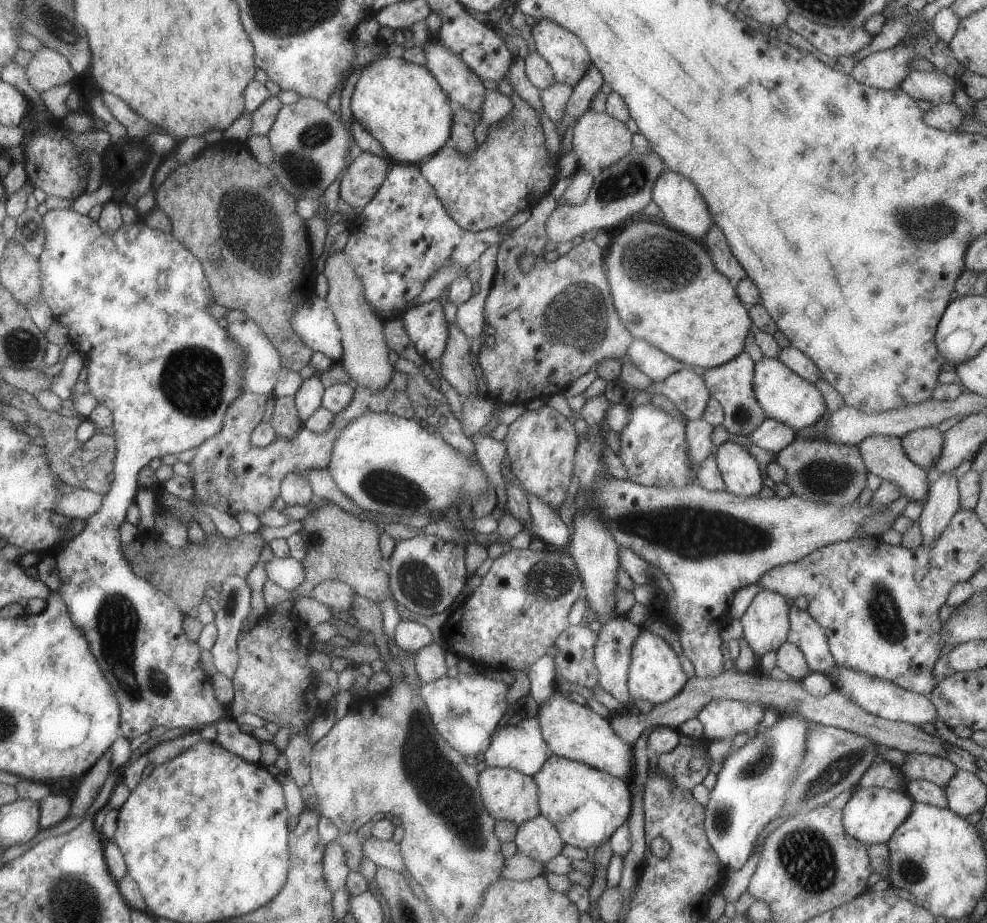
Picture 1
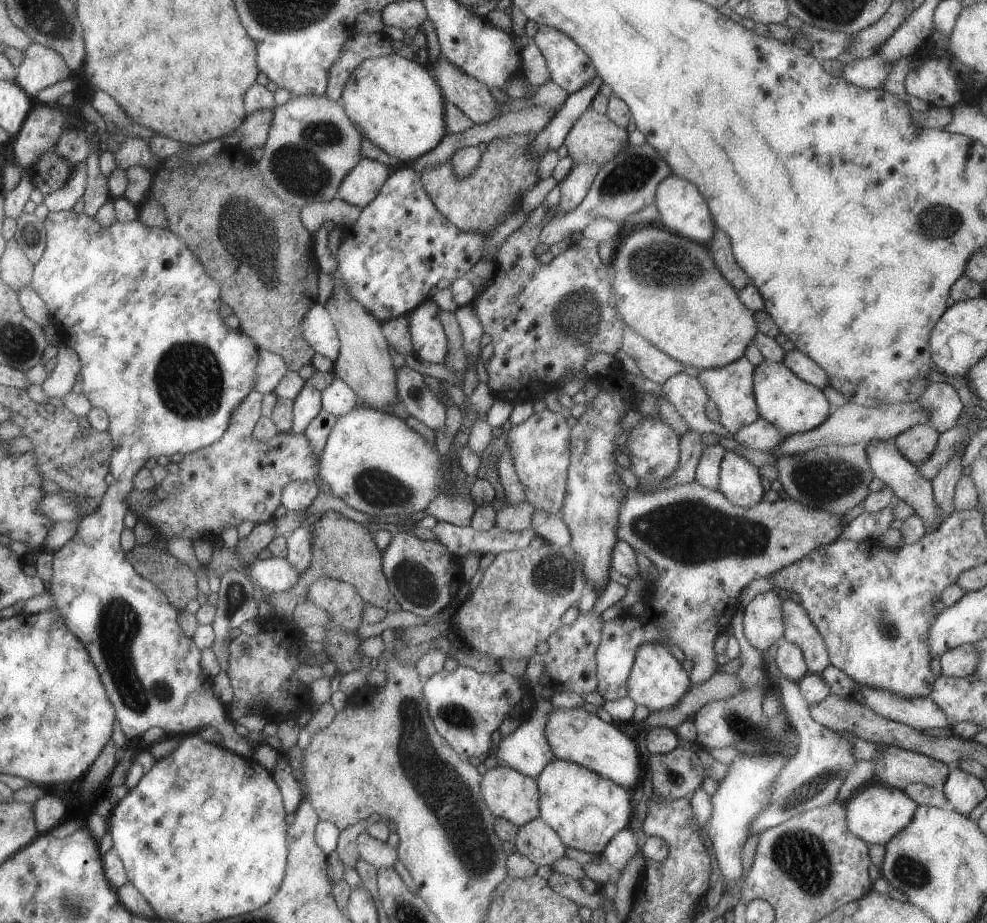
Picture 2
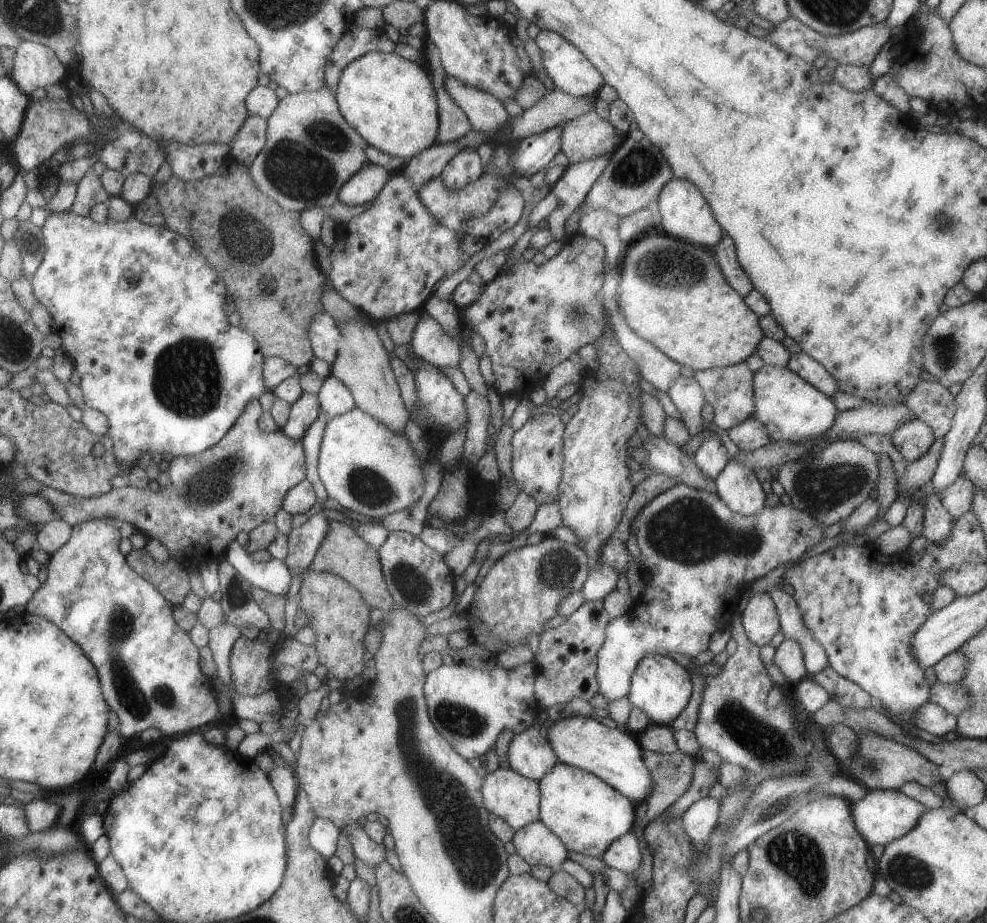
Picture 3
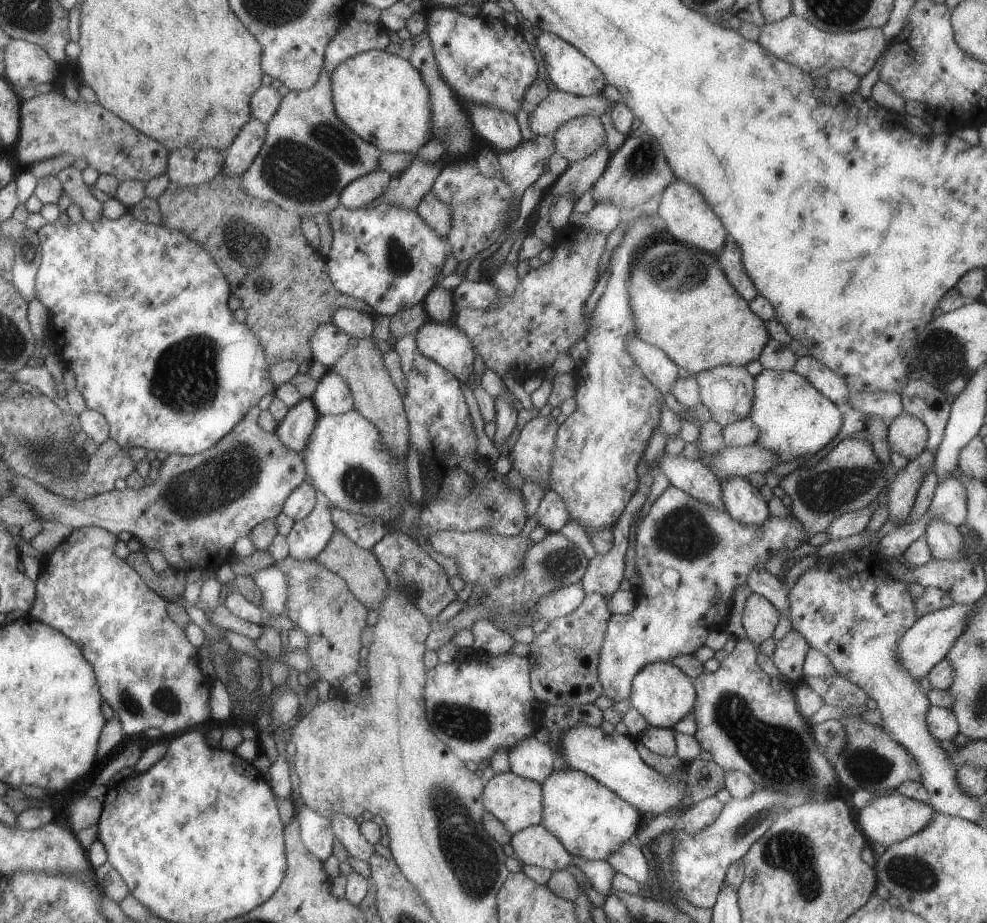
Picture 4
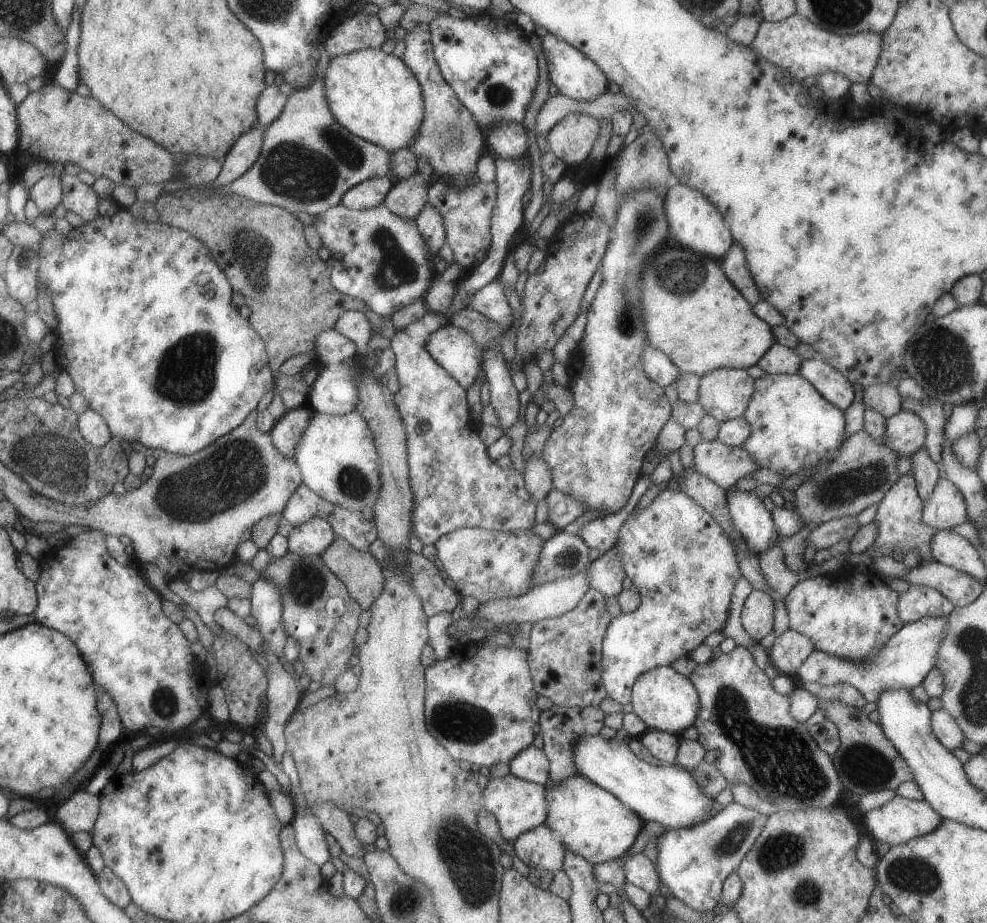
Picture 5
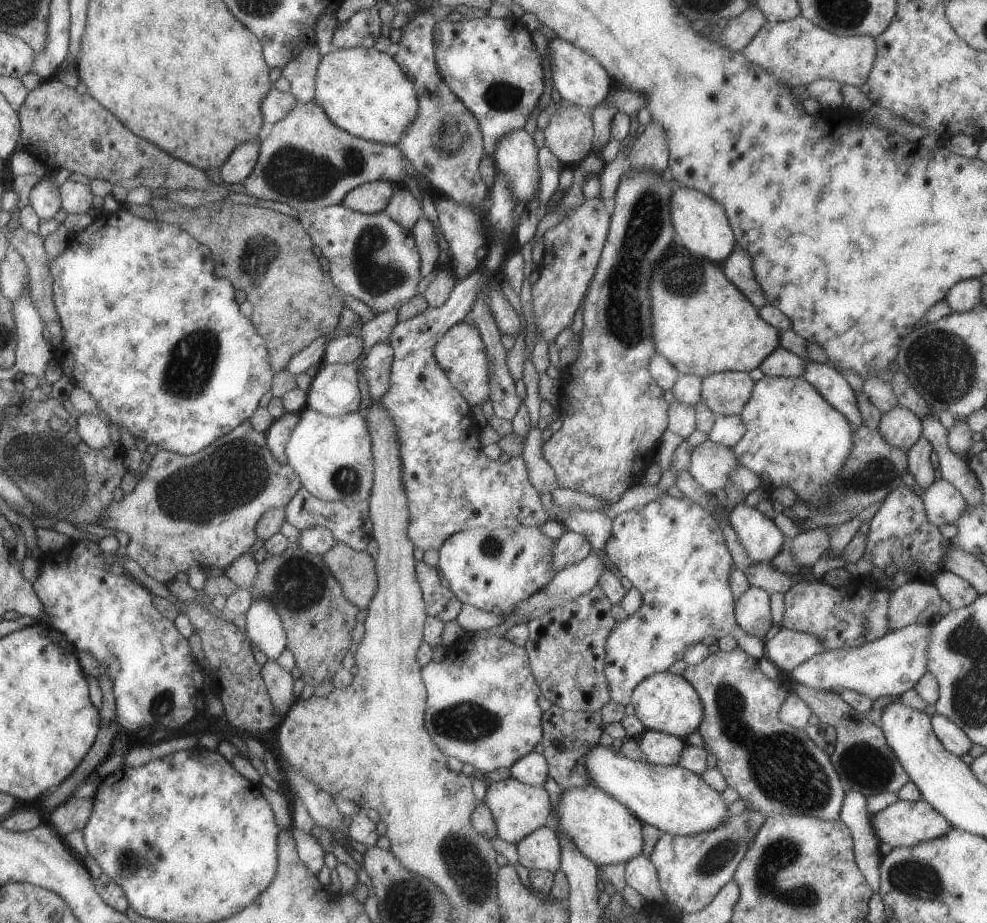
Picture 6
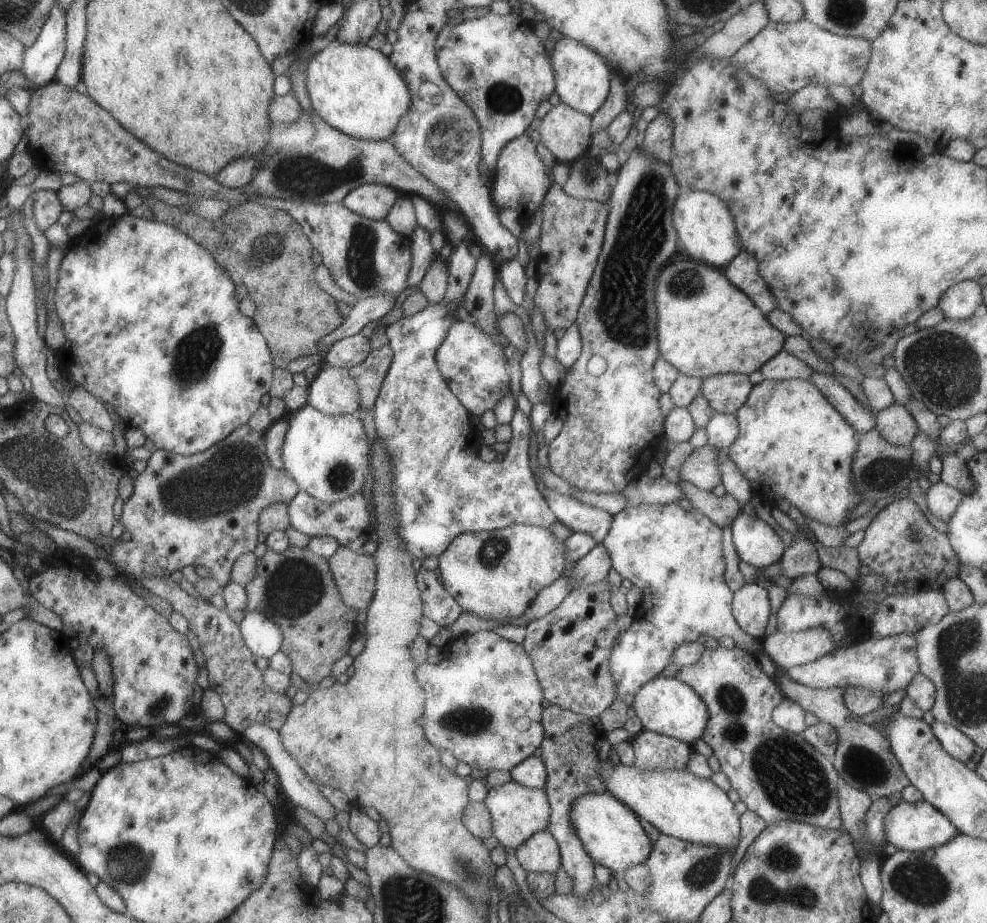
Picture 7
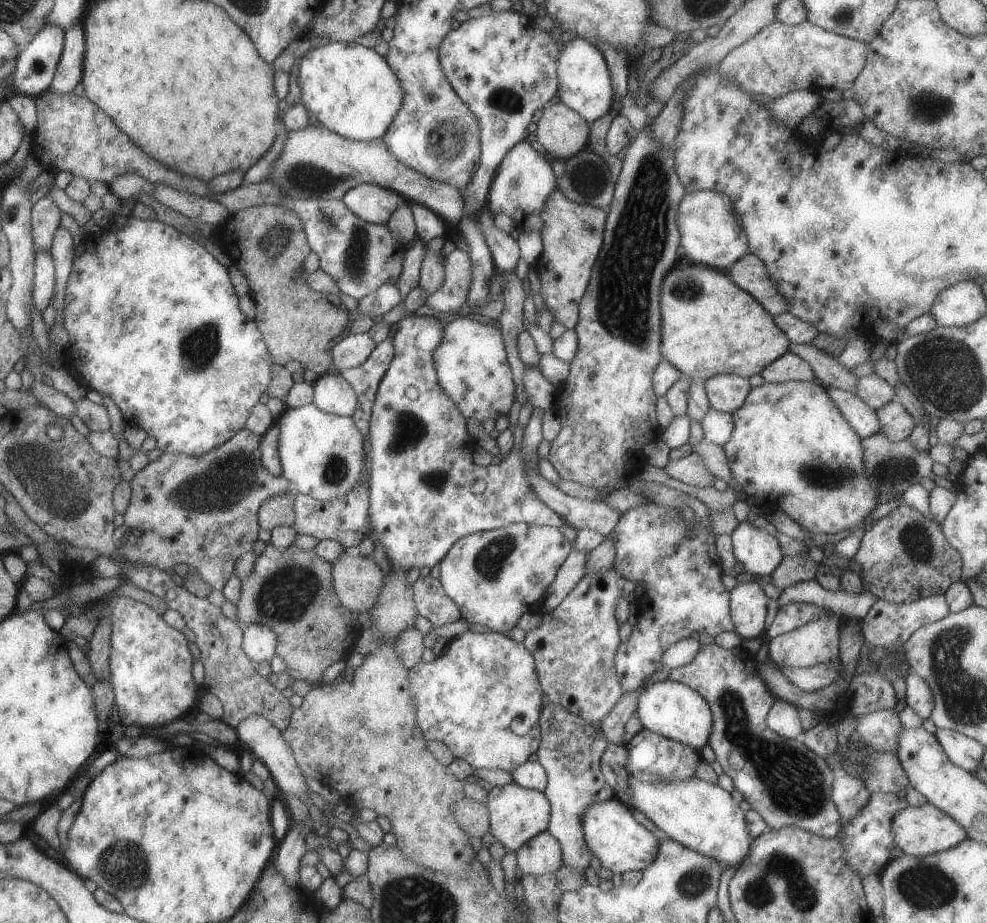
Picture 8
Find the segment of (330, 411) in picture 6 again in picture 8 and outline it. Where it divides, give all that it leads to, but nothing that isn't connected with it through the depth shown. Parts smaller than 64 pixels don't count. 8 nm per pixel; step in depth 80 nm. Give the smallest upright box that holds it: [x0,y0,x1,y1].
[312,372,356,417]

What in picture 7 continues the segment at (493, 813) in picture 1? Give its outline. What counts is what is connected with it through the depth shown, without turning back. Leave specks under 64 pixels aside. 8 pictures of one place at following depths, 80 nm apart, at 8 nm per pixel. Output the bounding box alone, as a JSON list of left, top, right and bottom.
[484,780,550,851]

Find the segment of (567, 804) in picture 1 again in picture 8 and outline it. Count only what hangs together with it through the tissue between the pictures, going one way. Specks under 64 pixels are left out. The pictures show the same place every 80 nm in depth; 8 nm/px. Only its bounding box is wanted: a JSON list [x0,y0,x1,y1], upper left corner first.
[581,796,657,875]

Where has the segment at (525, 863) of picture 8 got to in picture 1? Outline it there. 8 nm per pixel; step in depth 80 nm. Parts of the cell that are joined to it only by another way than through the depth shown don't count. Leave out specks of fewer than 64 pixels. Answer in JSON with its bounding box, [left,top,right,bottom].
[514,814,564,865]

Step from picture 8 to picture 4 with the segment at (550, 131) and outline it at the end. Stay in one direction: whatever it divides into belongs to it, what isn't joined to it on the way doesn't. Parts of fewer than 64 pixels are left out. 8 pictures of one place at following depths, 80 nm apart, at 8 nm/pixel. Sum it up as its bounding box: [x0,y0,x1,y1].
[551,115,605,163]

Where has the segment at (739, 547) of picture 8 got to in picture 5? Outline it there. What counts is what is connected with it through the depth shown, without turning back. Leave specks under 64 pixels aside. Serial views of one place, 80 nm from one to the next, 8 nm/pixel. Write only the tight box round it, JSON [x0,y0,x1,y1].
[724,486,779,556]

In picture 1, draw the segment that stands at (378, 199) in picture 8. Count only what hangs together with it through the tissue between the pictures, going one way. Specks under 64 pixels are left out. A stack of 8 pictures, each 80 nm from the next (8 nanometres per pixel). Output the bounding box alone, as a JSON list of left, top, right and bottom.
[339,151,389,209]

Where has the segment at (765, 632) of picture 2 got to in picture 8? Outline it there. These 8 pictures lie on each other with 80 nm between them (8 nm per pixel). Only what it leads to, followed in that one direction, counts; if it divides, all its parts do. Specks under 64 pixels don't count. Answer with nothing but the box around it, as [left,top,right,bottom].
[729,581,767,639]

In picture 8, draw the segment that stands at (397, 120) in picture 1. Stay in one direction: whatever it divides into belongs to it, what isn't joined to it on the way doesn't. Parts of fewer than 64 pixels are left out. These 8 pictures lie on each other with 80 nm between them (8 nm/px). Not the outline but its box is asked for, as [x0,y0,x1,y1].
[298,41,403,141]

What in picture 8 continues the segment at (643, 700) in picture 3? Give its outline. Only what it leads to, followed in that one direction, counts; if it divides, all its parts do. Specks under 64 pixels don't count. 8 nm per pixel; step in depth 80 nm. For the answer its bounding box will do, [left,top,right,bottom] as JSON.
[635,680,712,752]

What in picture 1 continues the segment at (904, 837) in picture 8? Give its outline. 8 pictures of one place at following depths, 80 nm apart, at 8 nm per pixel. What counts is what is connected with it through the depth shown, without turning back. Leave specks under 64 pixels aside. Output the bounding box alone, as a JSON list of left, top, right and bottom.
[842,785,913,845]

